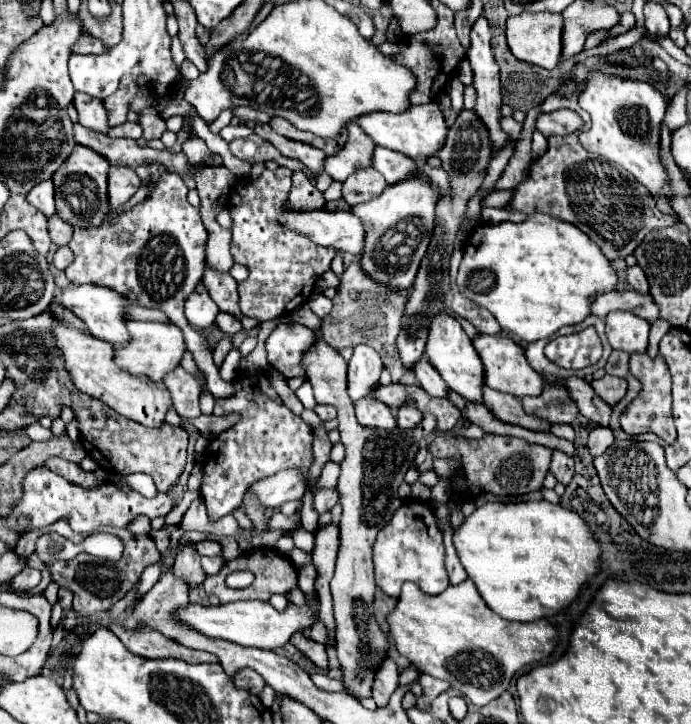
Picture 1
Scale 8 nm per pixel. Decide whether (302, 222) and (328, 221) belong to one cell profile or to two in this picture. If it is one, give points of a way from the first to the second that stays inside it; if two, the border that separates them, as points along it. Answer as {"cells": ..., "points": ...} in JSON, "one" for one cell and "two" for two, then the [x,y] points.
{"cells":"one","points":[[315,217]]}

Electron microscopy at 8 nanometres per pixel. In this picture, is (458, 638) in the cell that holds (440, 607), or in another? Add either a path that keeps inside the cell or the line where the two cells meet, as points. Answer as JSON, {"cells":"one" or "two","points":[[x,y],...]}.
{"cells":"one","points":[[451,623]]}

